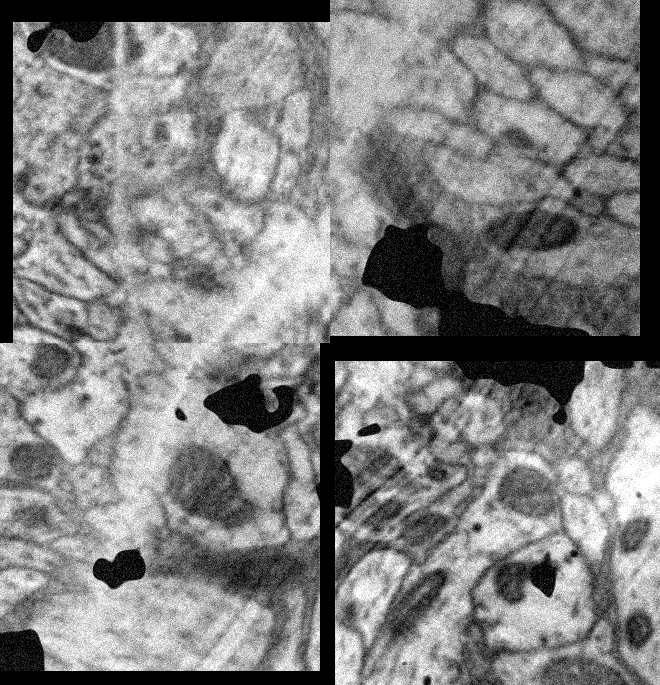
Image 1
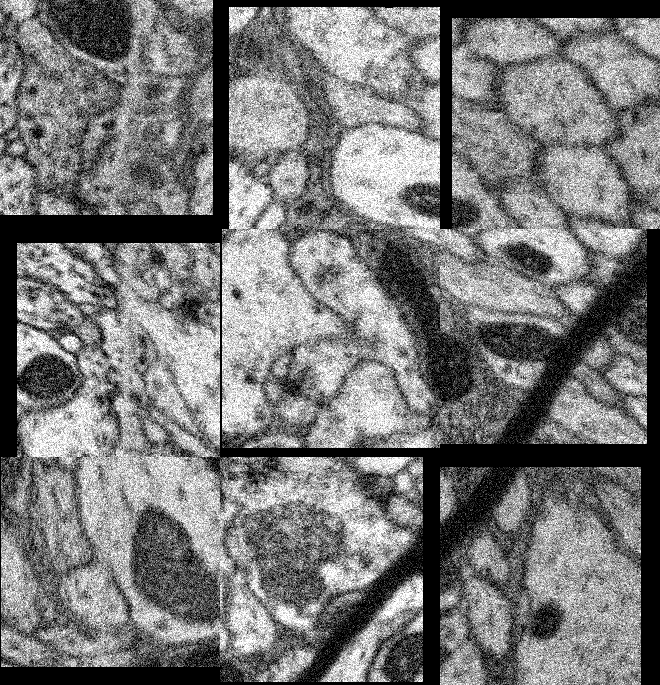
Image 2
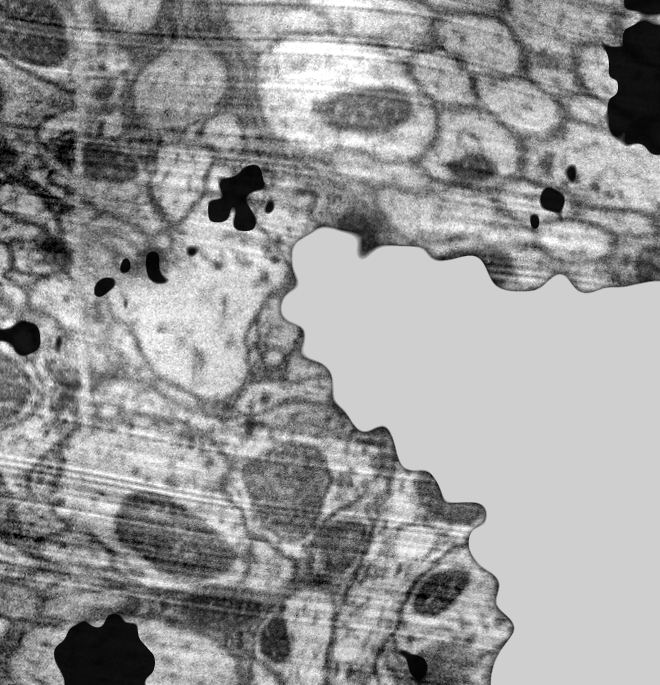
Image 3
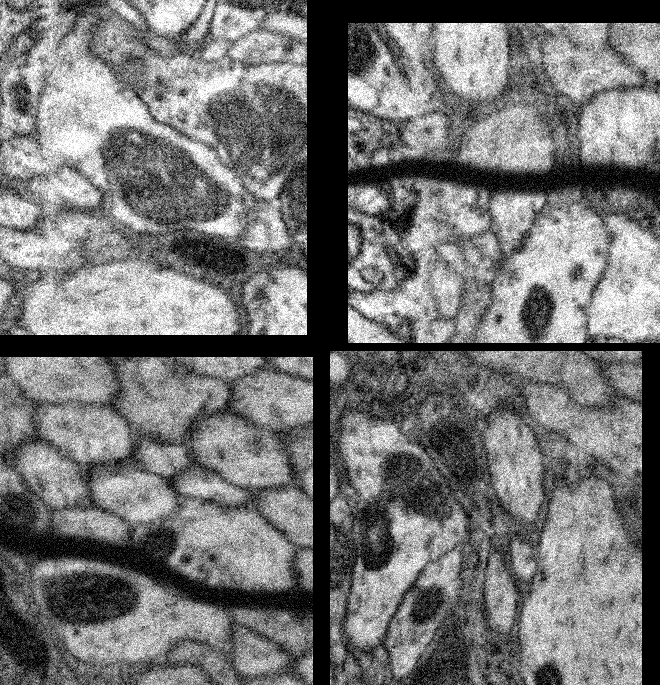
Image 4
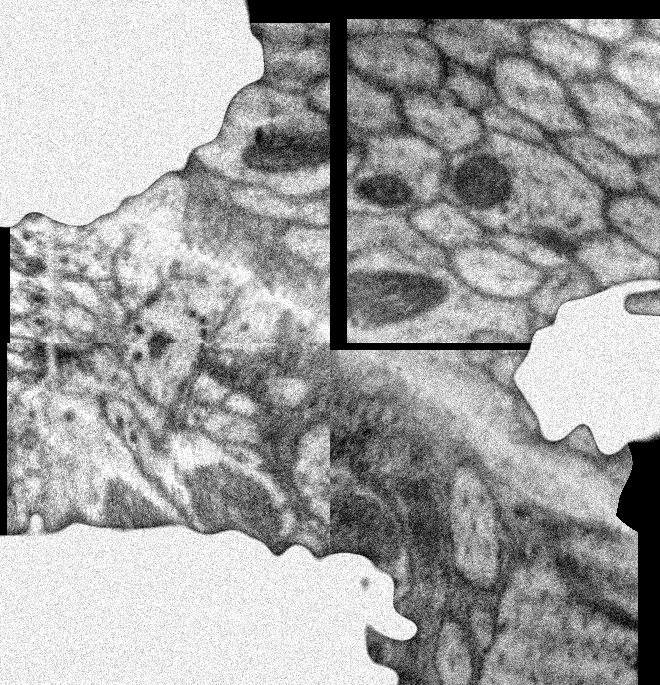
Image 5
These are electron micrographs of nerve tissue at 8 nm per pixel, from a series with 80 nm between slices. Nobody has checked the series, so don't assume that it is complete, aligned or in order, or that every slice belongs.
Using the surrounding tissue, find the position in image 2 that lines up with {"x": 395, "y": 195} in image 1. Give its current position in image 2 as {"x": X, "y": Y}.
{"x": 417, "y": 289}

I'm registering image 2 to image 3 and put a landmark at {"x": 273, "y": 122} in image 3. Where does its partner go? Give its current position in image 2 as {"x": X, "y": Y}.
{"x": 335, "y": 186}

